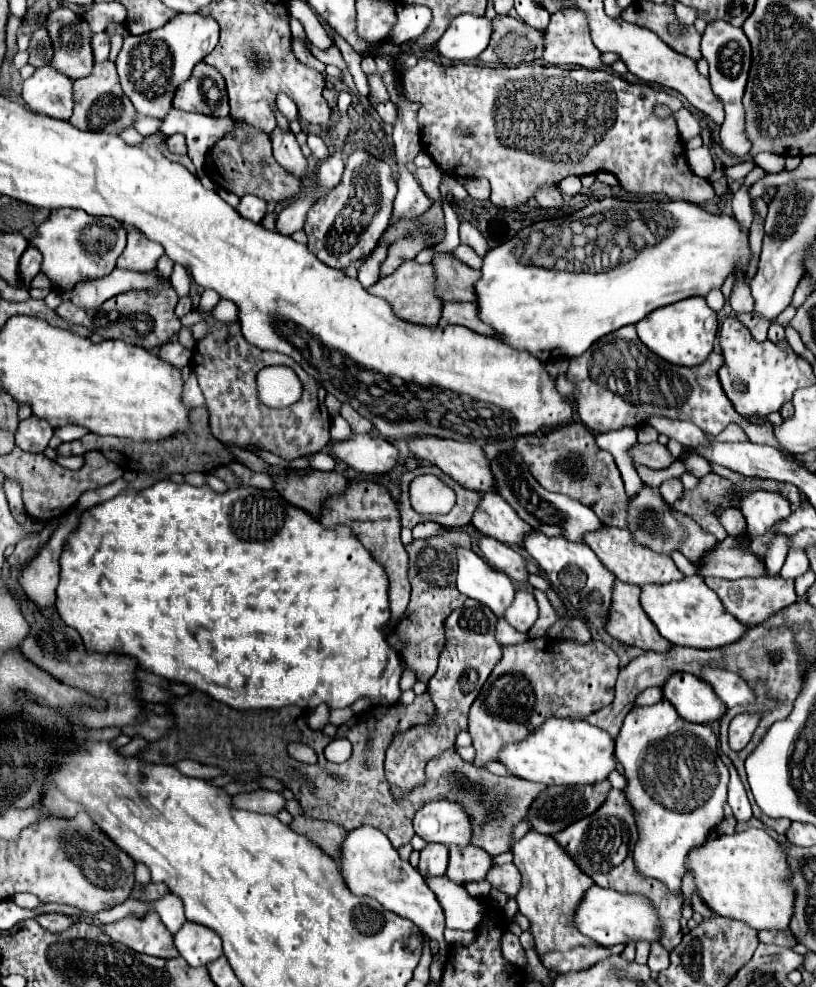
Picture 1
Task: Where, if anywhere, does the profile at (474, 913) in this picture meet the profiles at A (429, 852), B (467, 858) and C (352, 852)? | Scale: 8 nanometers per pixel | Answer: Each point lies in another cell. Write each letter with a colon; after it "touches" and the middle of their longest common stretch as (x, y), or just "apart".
A: touches (435, 875)
B: touches (454, 881)
C: touches (438, 901)

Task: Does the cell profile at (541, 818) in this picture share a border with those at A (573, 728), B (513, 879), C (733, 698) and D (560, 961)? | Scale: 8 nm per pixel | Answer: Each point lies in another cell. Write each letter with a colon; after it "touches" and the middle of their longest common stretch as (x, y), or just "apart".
A: touches (576, 784)
B: apart
C: apart
D: touches (540, 833)

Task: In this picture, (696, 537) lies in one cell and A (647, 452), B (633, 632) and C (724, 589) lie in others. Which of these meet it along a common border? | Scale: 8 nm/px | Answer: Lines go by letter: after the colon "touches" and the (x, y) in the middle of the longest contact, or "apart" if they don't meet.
A: apart
B: apart
C: apart

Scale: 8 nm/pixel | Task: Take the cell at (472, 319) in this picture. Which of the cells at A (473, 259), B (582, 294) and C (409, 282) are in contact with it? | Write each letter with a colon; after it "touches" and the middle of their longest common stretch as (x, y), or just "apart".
A: apart
B: touches (486, 322)
C: touches (441, 313)

